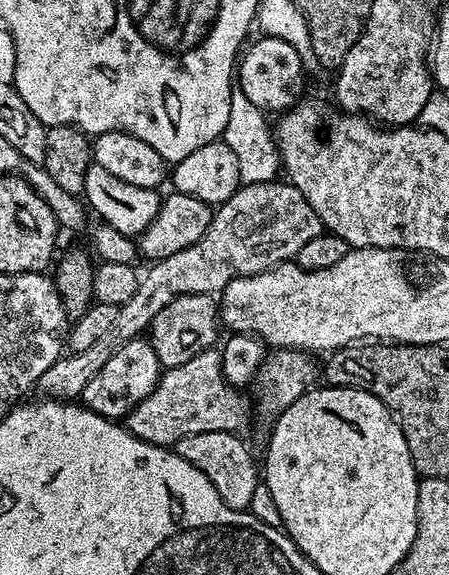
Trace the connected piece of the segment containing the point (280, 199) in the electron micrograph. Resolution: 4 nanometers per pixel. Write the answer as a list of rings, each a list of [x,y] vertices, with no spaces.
[[[280,181],[241,185],[226,203],[219,205],[213,211],[210,226],[207,227],[203,238],[194,245],[186,247],[185,250],[178,251],[177,254],[170,254],[168,258],[155,261],[149,267],[151,269],[143,273],[138,290],[134,292],[133,297],[120,307],[117,321],[110,326],[108,333],[100,335],[89,349],[72,352],[57,359],[55,364],[50,366],[45,374],[42,374],[37,389],[42,390],[43,395],[53,396],[65,402],[79,399],[82,390],[86,388],[91,378],[94,378],[98,371],[106,366],[107,359],[112,358],[115,351],[120,350],[126,343],[141,337],[151,327],[154,316],[159,310],[168,306],[174,298],[198,293],[218,294],[238,276],[253,276],[295,259],[298,250],[302,250],[306,243],[323,235],[324,227],[313,207],[306,202],[306,198],[302,197],[301,191],[291,182],[282,181],[282,183]]]

